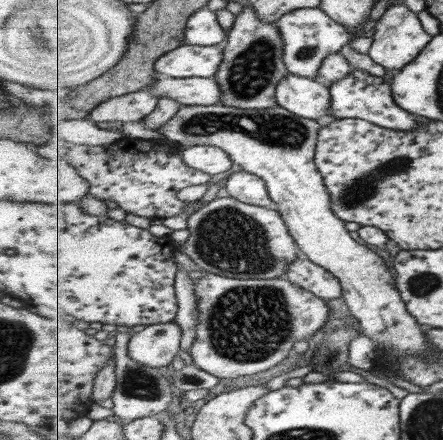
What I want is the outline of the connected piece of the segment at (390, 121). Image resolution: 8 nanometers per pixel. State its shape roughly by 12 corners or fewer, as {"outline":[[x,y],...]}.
{"outline":[[353,69],[329,89],[335,119],[399,131],[421,121],[395,103],[382,77]]}

